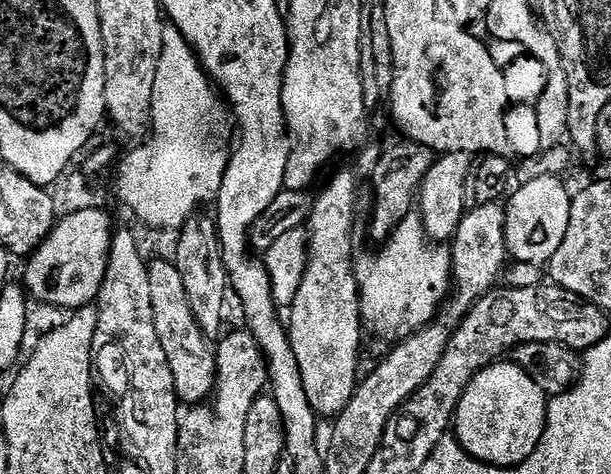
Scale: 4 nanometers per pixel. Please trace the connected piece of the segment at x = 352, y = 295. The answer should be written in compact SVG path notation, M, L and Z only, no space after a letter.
M340 173L324 190L321 191L320 197L315 198L312 206L312 215L306 222L306 232L308 234L308 266L304 272L304 278L298 289L298 295L294 295L294 303L290 307L289 315L286 317L286 328L288 338L294 347L294 356L298 359L298 367L302 371L302 387L306 387L306 399L310 399L310 407L316 412L317 418L335 419L340 412L350 403L358 384L356 377L356 368L360 365L360 333L362 334L362 322L360 319L360 288L356 282L356 270L354 268L354 256L352 257L352 223L356 219L356 181L348 173Z

